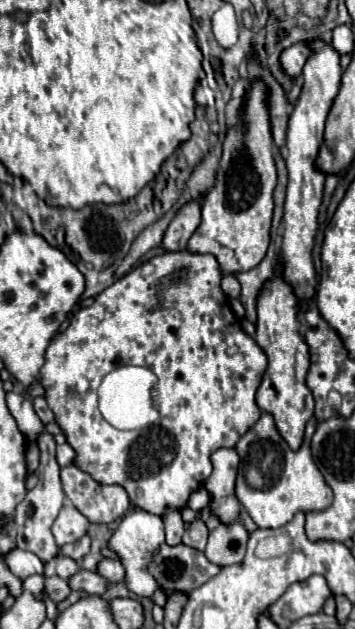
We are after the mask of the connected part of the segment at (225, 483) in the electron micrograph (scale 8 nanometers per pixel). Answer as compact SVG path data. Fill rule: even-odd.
M220 448L212 454L212 474L204 488L210 494L210 514L218 516L222 524L236 522L242 510L240 500L236 498L236 472L238 472L238 452L236 448Z

